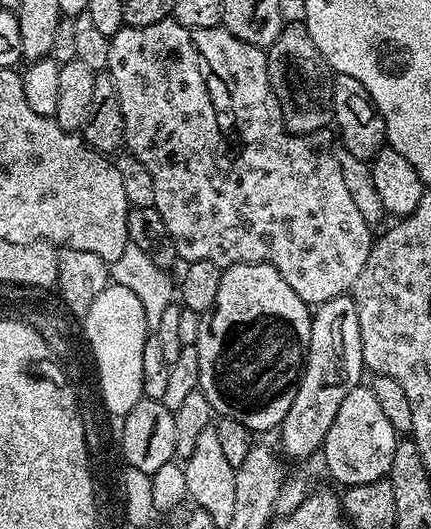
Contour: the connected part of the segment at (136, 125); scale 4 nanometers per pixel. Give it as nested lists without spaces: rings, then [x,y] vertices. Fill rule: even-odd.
[[[172,18],[164,22],[156,22],[152,26],[123,26],[115,36],[110,37],[110,53],[108,54],[108,79],[116,86],[116,94],[120,94],[120,110],[124,114],[124,130],[126,131],[125,147],[129,155],[136,159],[152,174],[152,182],[156,190],[156,198],[152,207],[164,218],[164,226],[168,226],[168,234],[172,234],[172,242],[176,242],[178,259],[182,262],[212,262],[220,269],[227,269],[231,264],[270,264],[300,294],[300,298],[307,306],[317,306],[328,302],[337,296],[345,296],[353,289],[356,278],[360,270],[364,270],[364,262],[368,262],[368,254],[372,243],[371,225],[360,218],[360,209],[352,203],[352,197],[348,195],[348,190],[344,187],[344,177],[340,174],[338,156],[330,149],[330,132],[323,130],[313,132],[307,136],[297,136],[287,130],[283,122],[282,111],[280,110],[277,96],[270,88],[270,78],[268,76],[266,55],[261,48],[240,42],[231,32],[219,26],[217,28],[196,28],[196,40],[198,46],[194,48],[194,28],[180,26]],[[198,48],[202,56],[208,56],[212,66],[232,66],[232,82],[240,86],[250,86],[254,88],[258,96],[258,110],[254,110],[254,122],[250,120],[250,126],[242,124],[242,138],[244,138],[244,148],[222,148],[220,146],[220,136],[216,130],[216,122],[212,112],[198,112]]]

